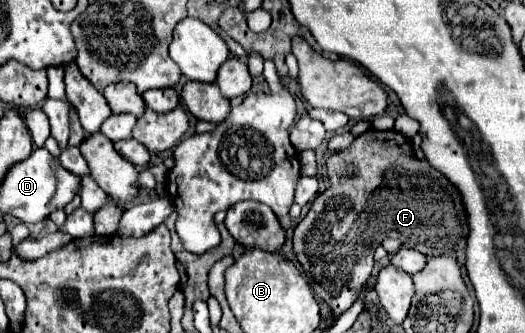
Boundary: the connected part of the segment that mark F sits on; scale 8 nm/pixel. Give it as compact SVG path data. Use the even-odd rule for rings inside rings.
M367 130L353 140L353 144L345 150L335 152L325 160L329 188L321 192L313 202L309 212L295 228L295 256L301 268L307 274L307 280L315 294L319 294L331 308L333 306L351 306L357 298L357 292L367 284L367 278L373 270L373 254L375 248L385 238L397 238L403 246L415 248L423 252L427 258L435 258L441 254L459 256L459 262L465 262L465 244L469 238L469 222L467 212L461 200L461 192L451 184L441 172L433 170L429 162L421 162L411 148L409 138L403 138L395 132L395 138L387 132ZM355 162L357 172L355 178L341 178L343 164Z

